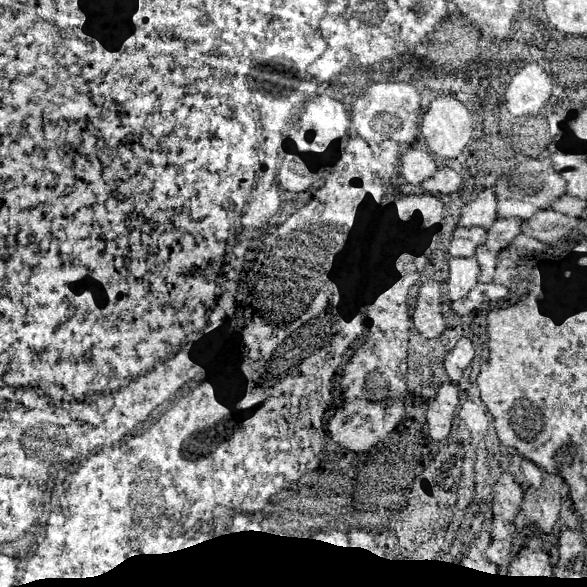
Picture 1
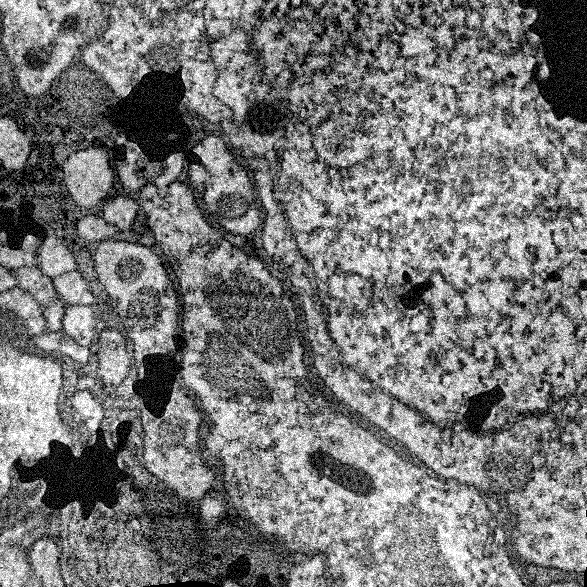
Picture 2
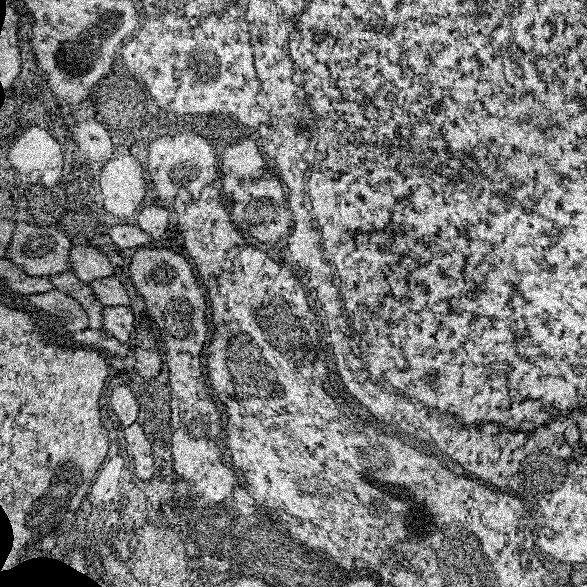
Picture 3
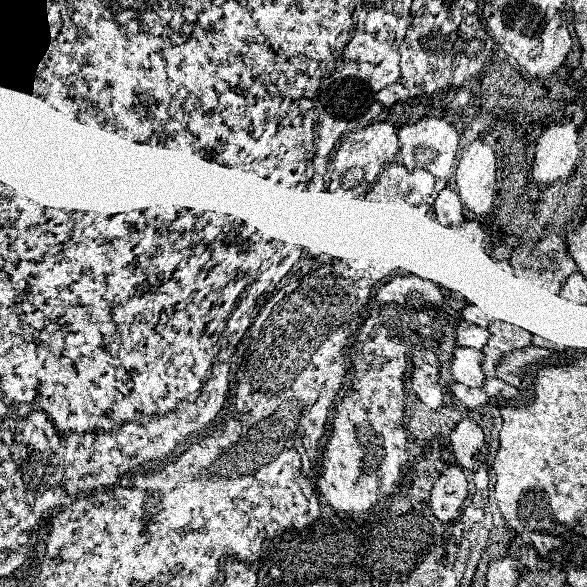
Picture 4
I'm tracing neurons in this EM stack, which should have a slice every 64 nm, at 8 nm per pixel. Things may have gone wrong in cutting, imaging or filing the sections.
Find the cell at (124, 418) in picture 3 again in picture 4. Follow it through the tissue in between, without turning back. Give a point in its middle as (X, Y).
(467, 439)

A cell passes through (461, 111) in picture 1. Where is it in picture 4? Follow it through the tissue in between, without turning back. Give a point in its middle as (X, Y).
(475, 176)

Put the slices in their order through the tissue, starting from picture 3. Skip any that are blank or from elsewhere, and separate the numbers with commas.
3, 2, 1, 4

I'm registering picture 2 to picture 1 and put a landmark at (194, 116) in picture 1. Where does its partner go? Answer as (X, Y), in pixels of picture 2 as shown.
(345, 152)

